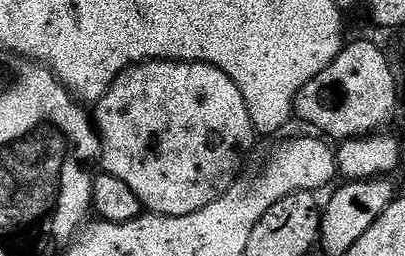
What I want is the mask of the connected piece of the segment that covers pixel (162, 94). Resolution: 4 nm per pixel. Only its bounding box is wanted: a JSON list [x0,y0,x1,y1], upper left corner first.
[93,59,257,217]

